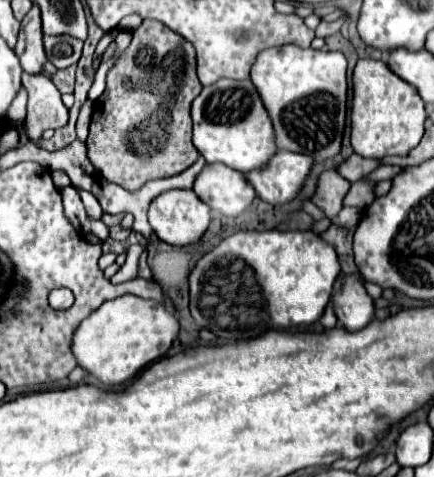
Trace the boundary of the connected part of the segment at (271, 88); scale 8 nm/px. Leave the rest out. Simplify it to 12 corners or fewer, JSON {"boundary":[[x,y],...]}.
{"boundary":[[265,49],[251,81],[277,149],[339,153],[347,59]]}

